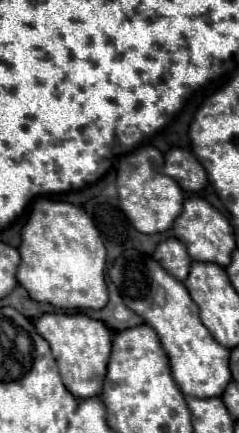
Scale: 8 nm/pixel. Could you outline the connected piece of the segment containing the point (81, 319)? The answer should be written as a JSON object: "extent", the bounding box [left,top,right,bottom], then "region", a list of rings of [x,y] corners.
{"extent":[35,314,113,400],"region":[[[43,314],[35,320],[35,328],[49,342],[65,388],[79,400],[99,396],[111,354],[113,332],[103,322],[85,314]]]}

